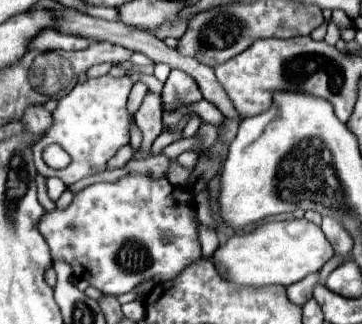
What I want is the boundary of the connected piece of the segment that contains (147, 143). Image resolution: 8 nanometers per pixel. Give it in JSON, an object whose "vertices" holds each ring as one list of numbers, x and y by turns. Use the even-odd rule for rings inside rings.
{"vertices":[[148,93,142,101,140,109,134,113,134,121,138,129,142,131,142,151,150,151,154,139,162,133,162,103,160,97,154,93]]}

